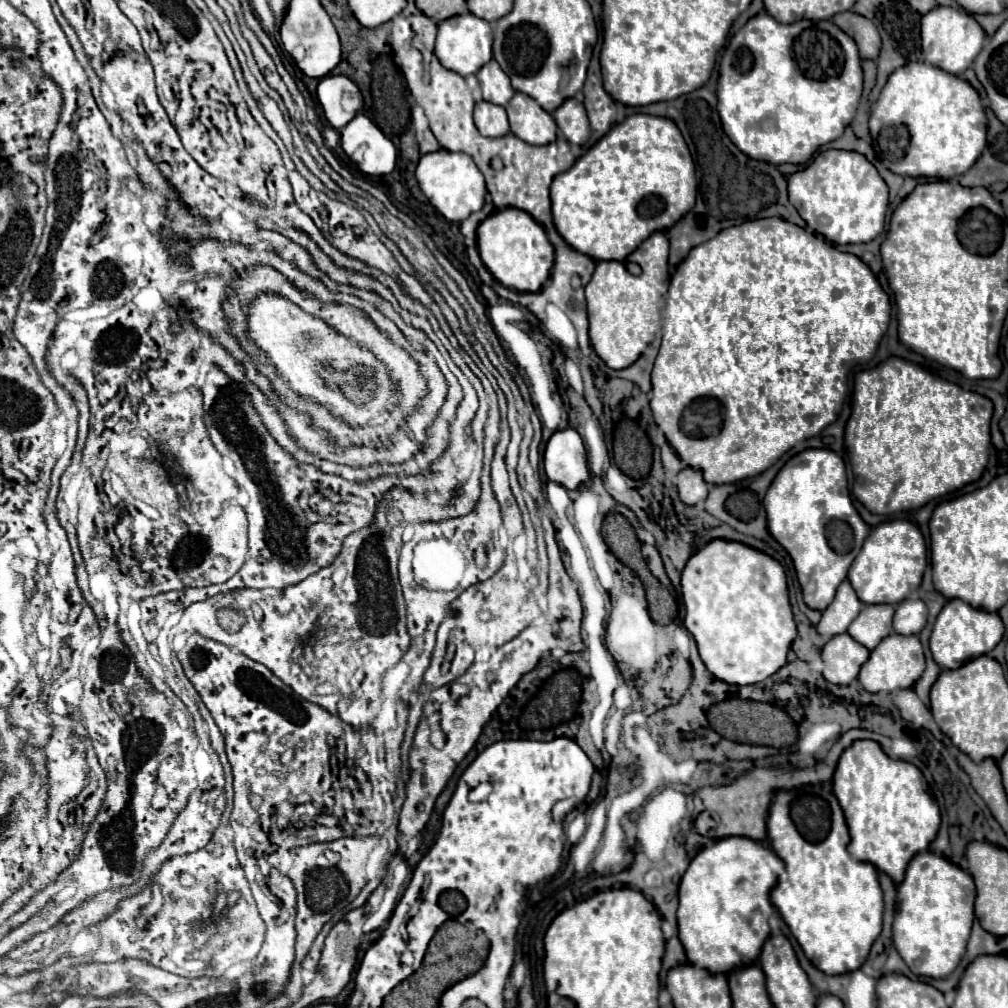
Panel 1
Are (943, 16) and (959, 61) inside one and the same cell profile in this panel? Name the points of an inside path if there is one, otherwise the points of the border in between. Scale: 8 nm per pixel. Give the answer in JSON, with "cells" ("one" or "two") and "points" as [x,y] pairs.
{"cells":"one","points":[[944,40]]}

